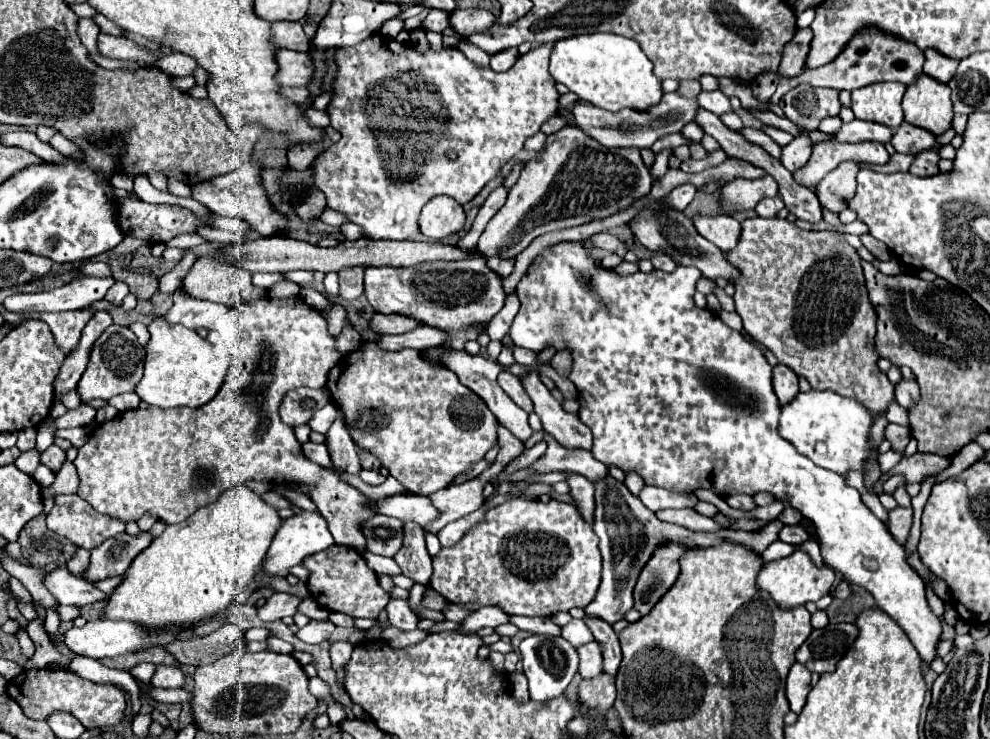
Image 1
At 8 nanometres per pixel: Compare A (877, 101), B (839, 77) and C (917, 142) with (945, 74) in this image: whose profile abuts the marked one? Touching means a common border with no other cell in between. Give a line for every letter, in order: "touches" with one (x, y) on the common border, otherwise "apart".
A: apart
B: touches (924, 61)
C: apart

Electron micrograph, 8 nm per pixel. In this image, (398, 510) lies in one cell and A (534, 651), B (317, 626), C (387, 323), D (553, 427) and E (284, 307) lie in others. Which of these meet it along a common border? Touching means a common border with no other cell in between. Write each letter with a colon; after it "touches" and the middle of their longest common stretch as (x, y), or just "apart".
A: apart
B: apart
C: apart
D: apart
E: touches (374, 507)

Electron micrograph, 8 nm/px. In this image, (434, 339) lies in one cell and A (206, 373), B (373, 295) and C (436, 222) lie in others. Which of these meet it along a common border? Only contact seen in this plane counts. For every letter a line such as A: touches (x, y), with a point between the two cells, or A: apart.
A: apart
B: touches (441, 330)
C: apart

